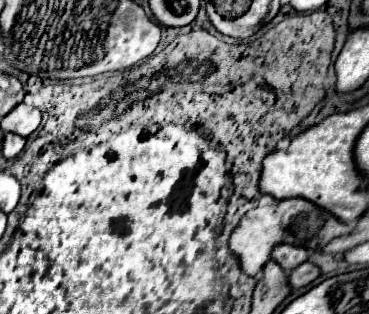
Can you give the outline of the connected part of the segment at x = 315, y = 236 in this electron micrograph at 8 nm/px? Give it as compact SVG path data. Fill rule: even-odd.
M284 199L276 207L256 207L252 209L236 227L236 231L230 237L230 249L240 259L240 267L246 275L256 277L262 267L270 261L270 253L278 243L298 245L312 251L320 251L324 245L328 245L336 237L344 237L352 233L352 225L340 221L330 211L318 207L316 203L308 199Z

